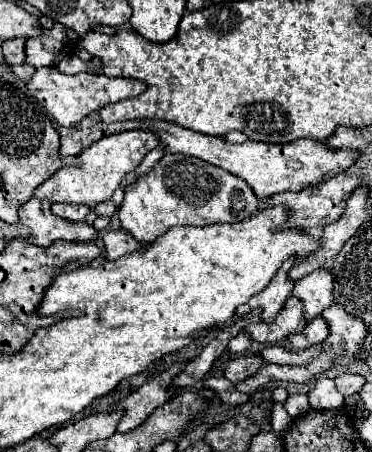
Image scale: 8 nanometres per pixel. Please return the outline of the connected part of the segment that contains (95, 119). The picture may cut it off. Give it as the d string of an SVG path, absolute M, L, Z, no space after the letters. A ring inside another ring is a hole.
M91 113L75 127L61 127L59 135L61 135L59 155L67 157L67 155L79 155L91 143L109 135L109 127L101 121L99 113Z

